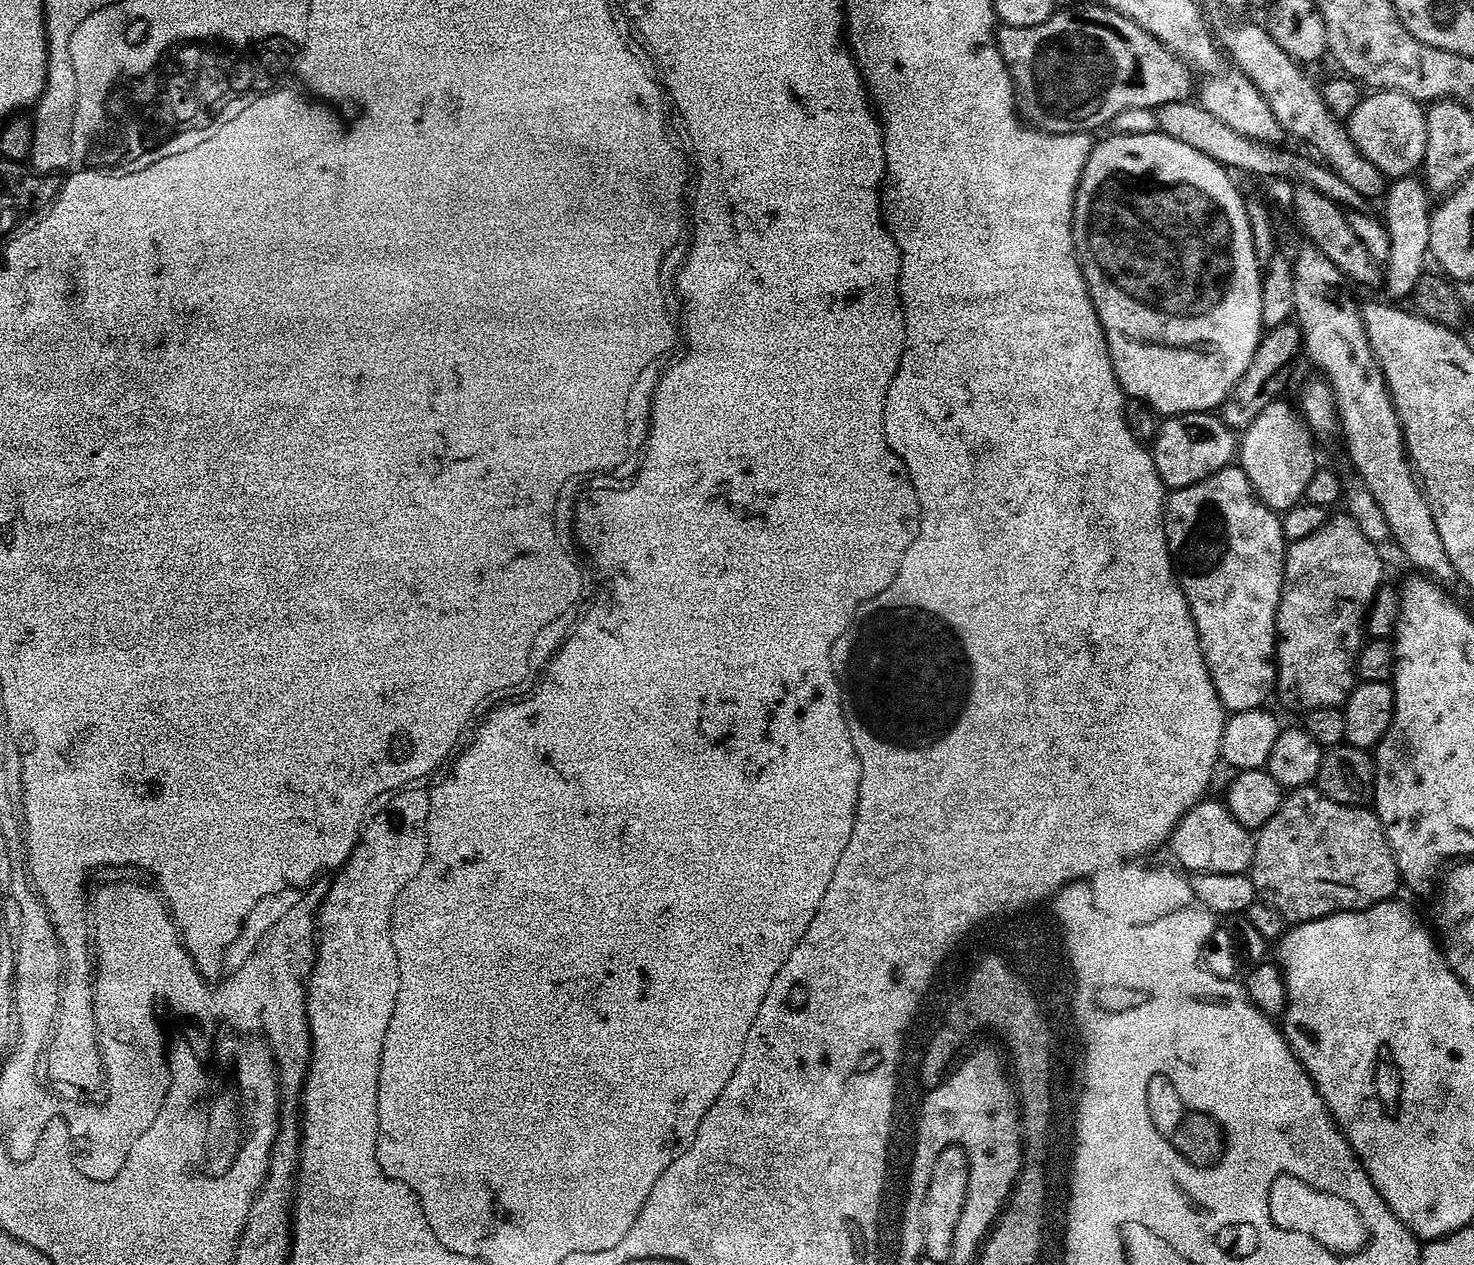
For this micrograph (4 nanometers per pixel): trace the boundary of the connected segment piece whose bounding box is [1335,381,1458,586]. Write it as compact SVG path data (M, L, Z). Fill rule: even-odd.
M1345 381L1335 393L1336 407L1340 409L1342 421L1342 436L1348 439L1352 464L1360 470L1363 487L1374 494L1378 506L1382 506L1382 514L1386 514L1386 522L1390 522L1392 540L1400 543L1405 558L1420 571L1417 573L1440 586L1457 583L1456 568L1446 554L1446 546L1442 546L1432 508L1410 467L1400 419L1396 417L1387 384L1366 387Z

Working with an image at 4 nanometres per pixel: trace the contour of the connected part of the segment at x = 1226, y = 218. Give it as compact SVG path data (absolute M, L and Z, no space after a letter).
M1159 130L1150 134L1142 134L1141 136L1112 134L1109 140L1104 140L1101 144L1099 141L1092 149L1092 157L1088 159L1088 169L1084 172L1083 183L1085 189L1096 188L1096 193L1092 196L1092 205L1088 208L1088 252L1092 255L1093 262L1104 271L1097 274L1096 280L1100 283L1101 290L1108 292L1108 296L1097 295L1095 297L1096 313L1100 316L1104 332L1108 335L1108 348L1112 351L1112 365L1116 368L1116 376L1120 380L1120 387L1124 389L1125 393L1133 401L1140 402L1140 392L1148 392L1148 366L1150 366L1150 362L1170 362L1170 372L1174 372L1174 380L1212 380L1212 382L1216 382L1218 402L1221 406L1224 406L1229 403L1230 394L1235 393L1236 388L1242 382L1246 370L1250 370L1250 362L1254 362L1254 354L1258 350L1260 341L1266 332L1264 322L1264 276L1262 275L1262 262L1256 256L1256 247L1254 246L1252 231L1250 230L1250 218L1248 217L1248 206L1245 197L1240 197L1240 192L1236 189L1235 182L1228 176L1231 176L1229 169L1225 168L1223 164L1206 158L1206 154L1198 154L1198 150L1194 150L1191 146L1186 146L1183 142L1178 142L1174 138L1165 136Z

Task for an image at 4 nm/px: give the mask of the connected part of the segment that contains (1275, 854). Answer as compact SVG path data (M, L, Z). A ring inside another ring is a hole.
M1300 786L1300 789L1296 793L1289 795L1285 799L1282 810L1275 816L1266 827L1259 829L1258 839L1256 840L1256 864L1258 866L1253 867L1250 872L1250 880L1253 885L1259 891L1264 891L1271 903L1275 907L1279 908L1285 916L1288 917L1289 921L1295 922L1297 925L1309 924L1315 920L1321 920L1327 916L1334 916L1337 912L1365 912L1367 908L1373 908L1375 904L1383 904L1391 901L1392 896L1399 888L1402 888L1402 877L1400 875L1400 867L1396 864L1396 854L1392 851L1391 846L1388 844L1388 837L1384 835L1384 825L1381 824L1379 816L1376 815L1375 811L1365 810L1360 806L1345 806L1336 803L1335 799L1326 798L1323 791L1316 786ZM1344 824L1348 827L1348 832L1343 832ZM1320 828L1325 828L1326 831L1332 832L1326 837L1320 833Z

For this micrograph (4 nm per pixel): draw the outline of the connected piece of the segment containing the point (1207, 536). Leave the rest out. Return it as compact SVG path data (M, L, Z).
M1229 466L1201 484L1175 489L1166 500L1166 527L1175 541L1184 596L1200 631L1200 640L1208 640L1208 648L1220 652L1220 656L1224 652L1236 656L1232 648L1240 648L1252 660L1264 656L1271 661L1278 647L1276 619L1284 593L1284 566L1290 544L1284 539L1281 517L1256 495L1243 467Z

